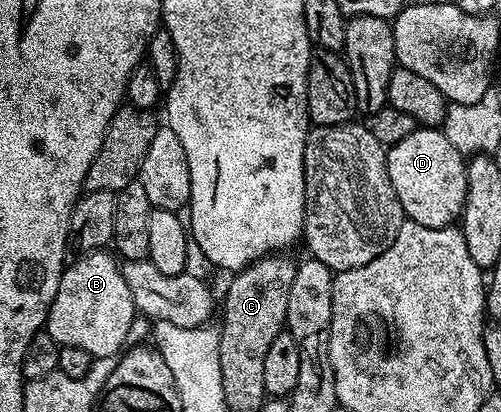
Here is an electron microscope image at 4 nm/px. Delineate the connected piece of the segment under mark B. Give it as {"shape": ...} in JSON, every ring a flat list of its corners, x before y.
{"shape":[[91,250,80,256,83,256,80,260,72,259,64,267,45,331,61,346,81,346,81,350,89,350,92,358,118,357,128,343,127,335,137,318,133,294,129,294,129,286,125,286,120,261,110,251]]}

